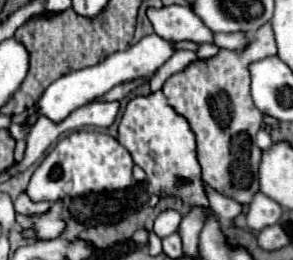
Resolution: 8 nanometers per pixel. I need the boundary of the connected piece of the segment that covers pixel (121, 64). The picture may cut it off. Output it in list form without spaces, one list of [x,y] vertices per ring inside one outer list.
[[[152,34],[152,36],[142,38],[138,44],[130,46],[128,50],[122,50],[122,52],[116,52],[116,54],[108,56],[104,62],[98,62],[96,66],[68,72],[68,74],[60,76],[58,80],[54,80],[42,92],[42,96],[36,100],[38,110],[26,118],[24,126],[34,126],[40,116],[46,116],[52,122],[62,122],[70,112],[74,112],[76,108],[80,108],[80,106],[104,96],[116,84],[132,80],[132,78],[138,78],[138,76],[144,76],[144,74],[154,74],[172,54],[174,54],[172,42],[162,40],[158,34]]]

